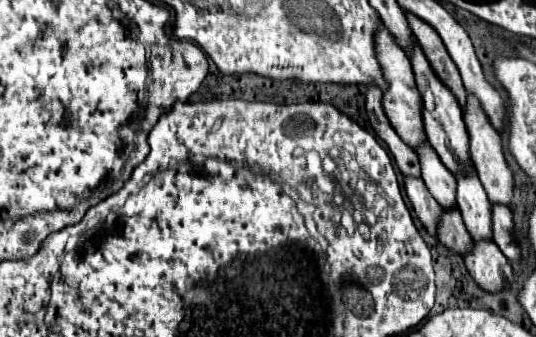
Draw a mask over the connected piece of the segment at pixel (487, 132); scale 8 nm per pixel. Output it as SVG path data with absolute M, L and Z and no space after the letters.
M466 94L466 106L464 106L464 124L470 136L470 160L474 162L476 170L478 170L478 178L490 198L490 202L506 202L510 204L512 200L512 172L504 160L502 154L502 140L498 136L498 132L494 130L494 126L490 124L486 112L480 106L480 100L474 94Z

